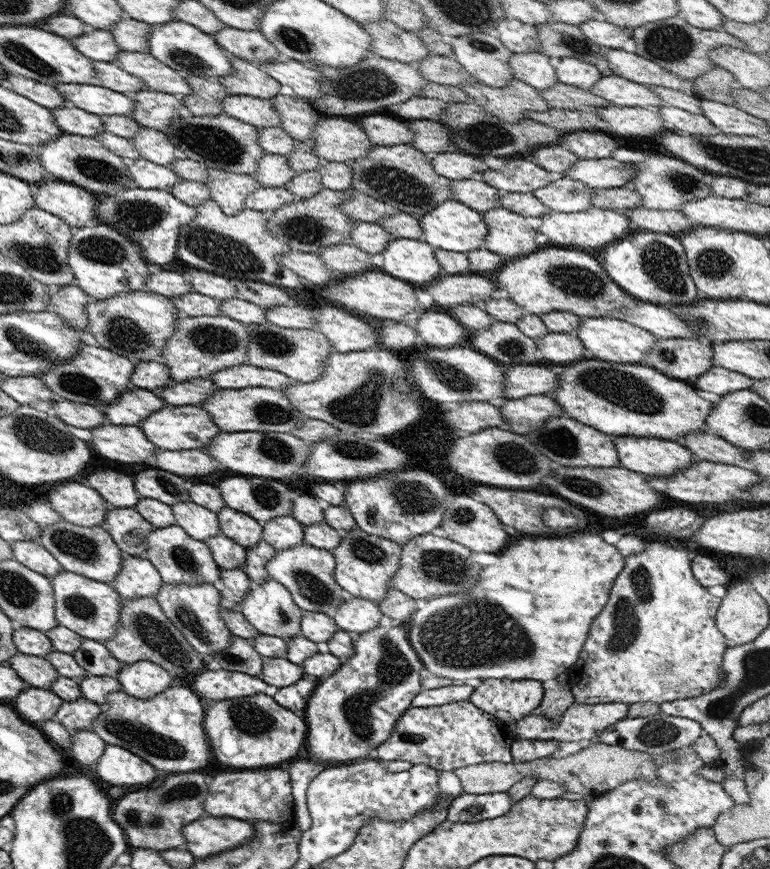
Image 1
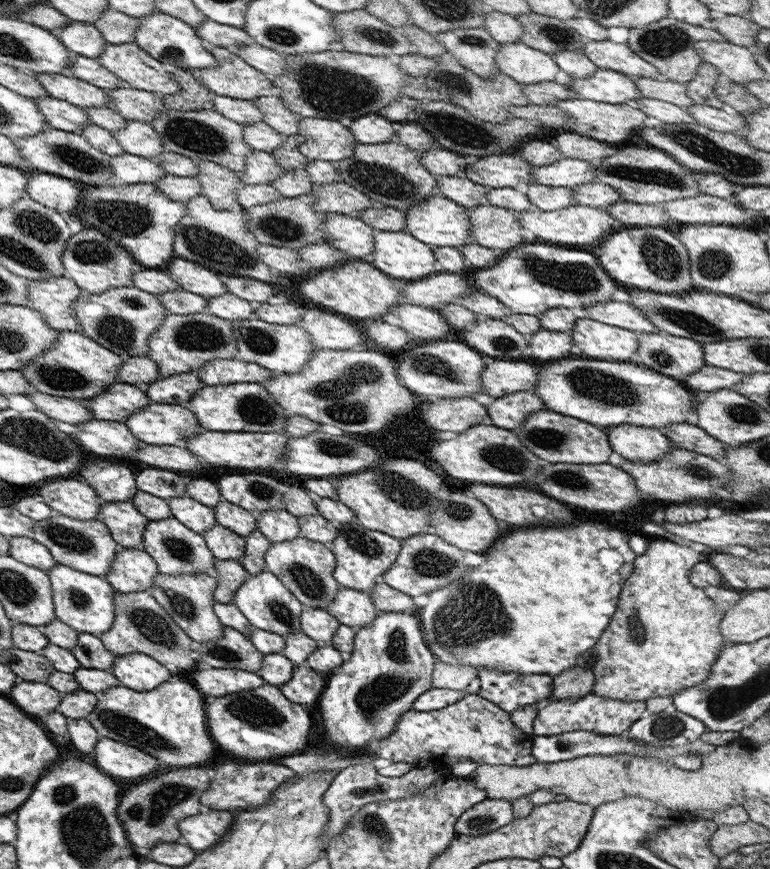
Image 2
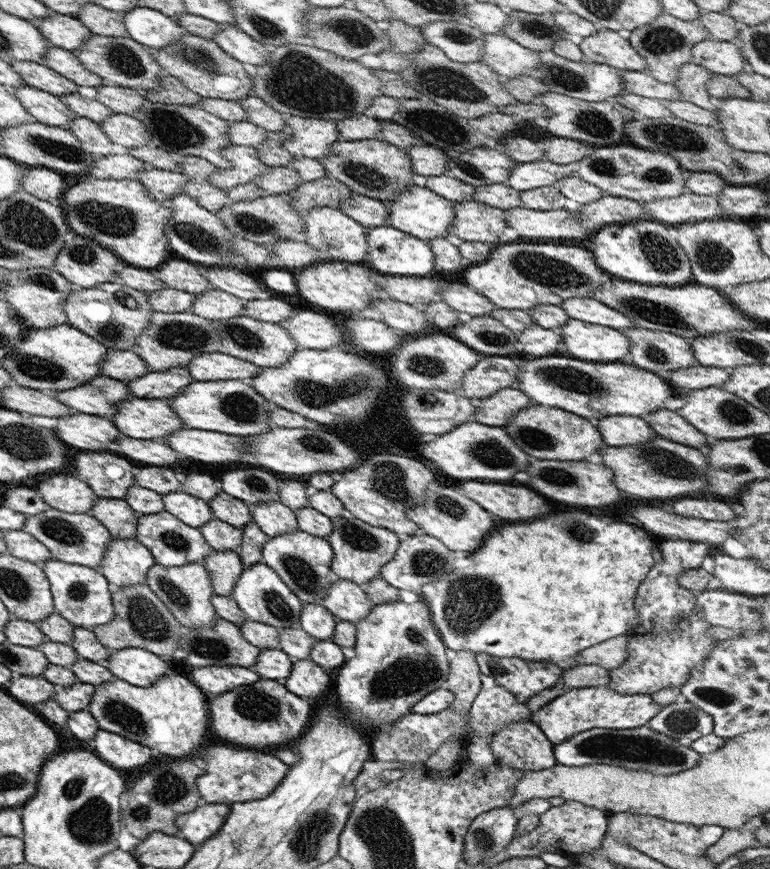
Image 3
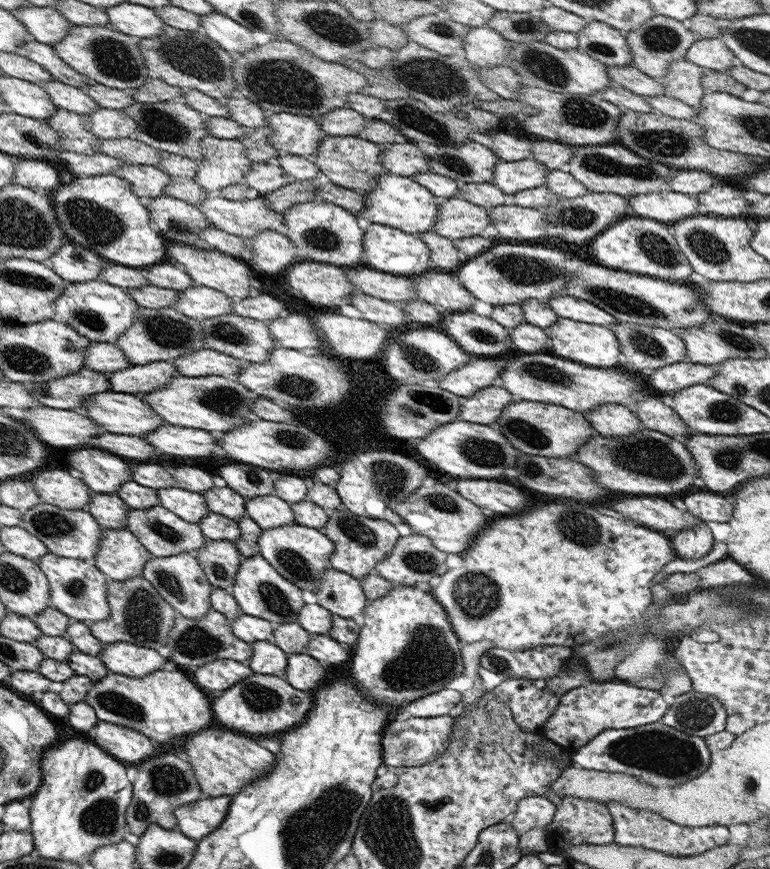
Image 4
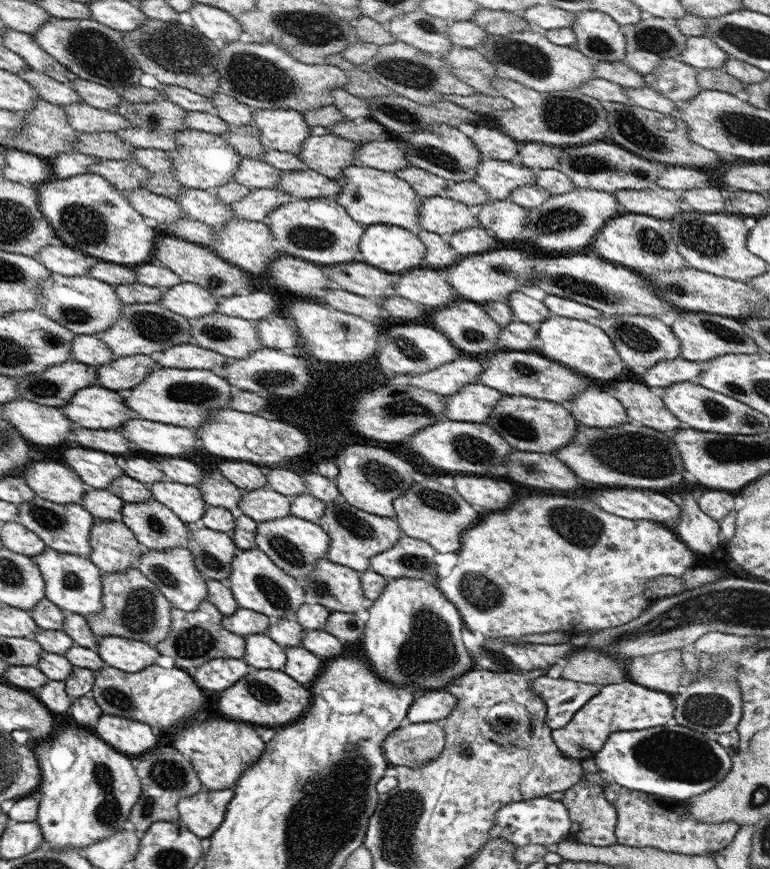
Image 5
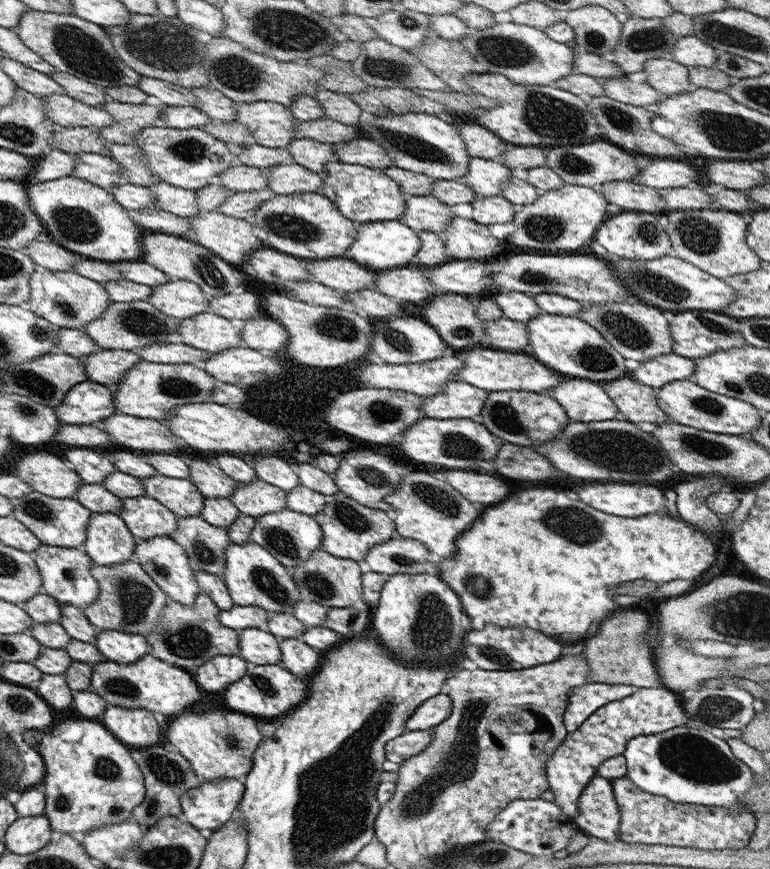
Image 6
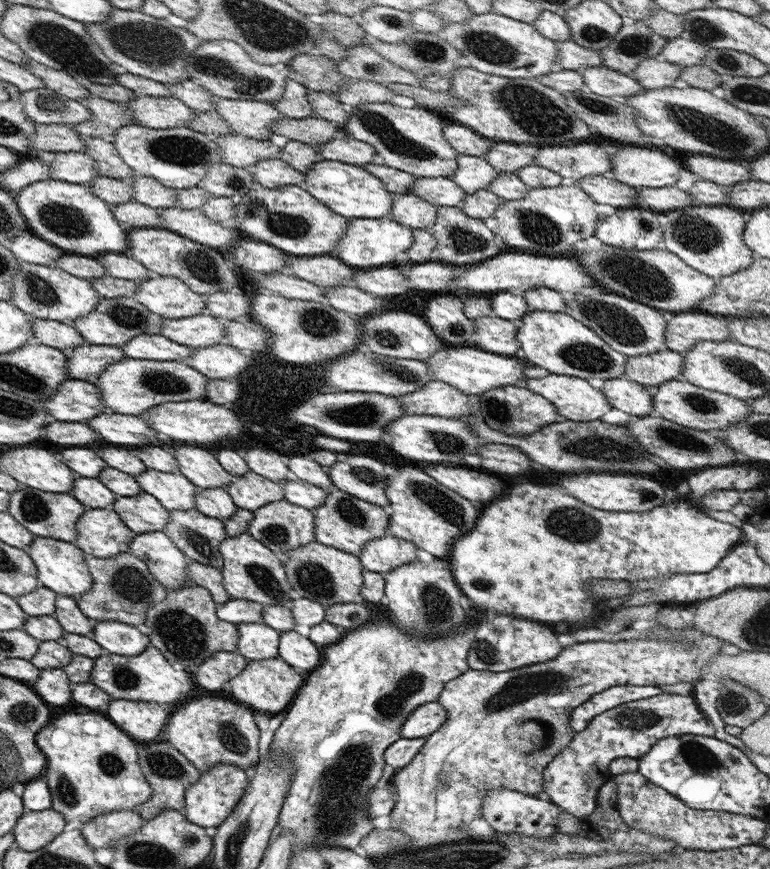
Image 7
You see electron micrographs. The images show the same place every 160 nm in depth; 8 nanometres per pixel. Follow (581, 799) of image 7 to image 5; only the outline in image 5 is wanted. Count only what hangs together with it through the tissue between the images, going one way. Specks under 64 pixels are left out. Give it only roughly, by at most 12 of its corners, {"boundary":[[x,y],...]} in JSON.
{"boundary":[[607,684],[550,737],[591,759],[611,732],[663,726],[672,694]]}

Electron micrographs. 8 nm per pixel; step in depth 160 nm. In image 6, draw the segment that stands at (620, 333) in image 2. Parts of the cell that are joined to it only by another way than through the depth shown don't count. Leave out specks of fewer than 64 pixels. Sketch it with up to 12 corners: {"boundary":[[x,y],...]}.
{"boundary":[[577,317],[524,324],[520,352],[567,378],[611,381],[624,358]]}

